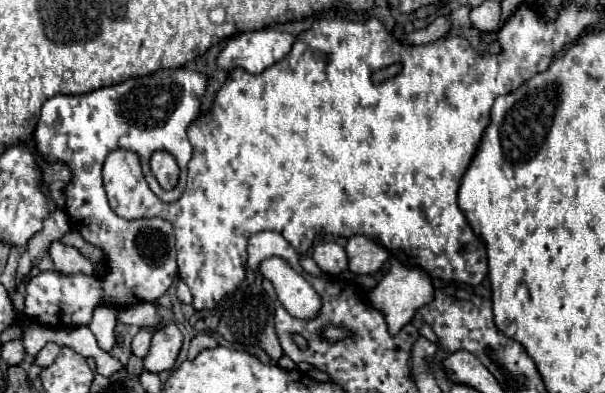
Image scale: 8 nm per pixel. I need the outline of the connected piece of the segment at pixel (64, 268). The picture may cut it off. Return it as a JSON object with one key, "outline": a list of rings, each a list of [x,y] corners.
{"outline":[[[54,241],[50,245],[50,257],[54,261],[54,267],[60,271],[60,273],[66,273],[66,275],[72,275],[72,273],[84,273],[84,275],[94,275],[94,277],[100,277],[104,275],[106,267],[104,265],[98,265],[98,263],[92,263],[88,257],[84,257],[78,249],[74,247],[68,247],[60,241]]]}

